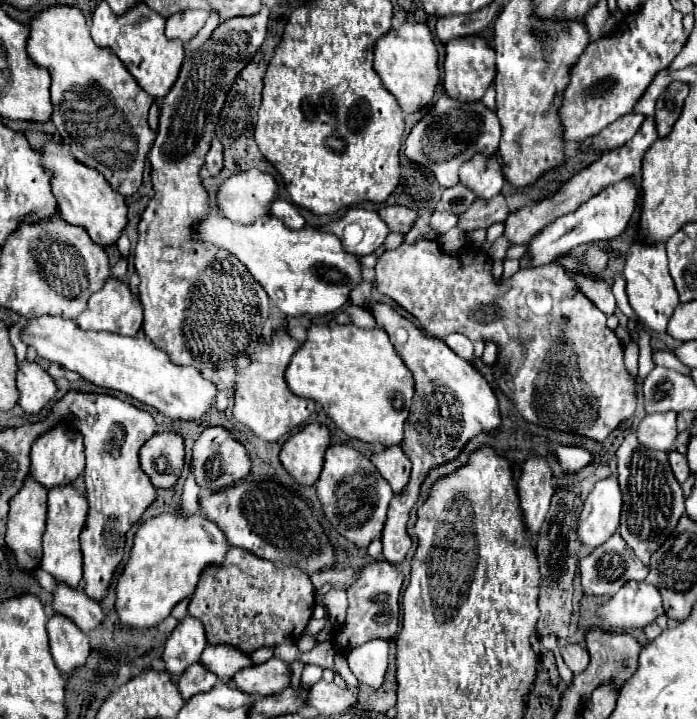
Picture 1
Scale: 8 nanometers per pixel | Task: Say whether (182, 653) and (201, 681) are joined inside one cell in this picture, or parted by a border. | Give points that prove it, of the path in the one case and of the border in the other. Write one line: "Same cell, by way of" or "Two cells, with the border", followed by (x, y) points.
Two cells, with the border (175, 679), (177, 677), (180, 677), (190, 666), (199, 663)

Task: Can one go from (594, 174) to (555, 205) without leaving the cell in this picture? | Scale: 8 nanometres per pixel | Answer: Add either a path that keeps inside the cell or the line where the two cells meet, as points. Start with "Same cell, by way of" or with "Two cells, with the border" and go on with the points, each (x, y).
Same cell, by way of (585, 179), (555, 204)

